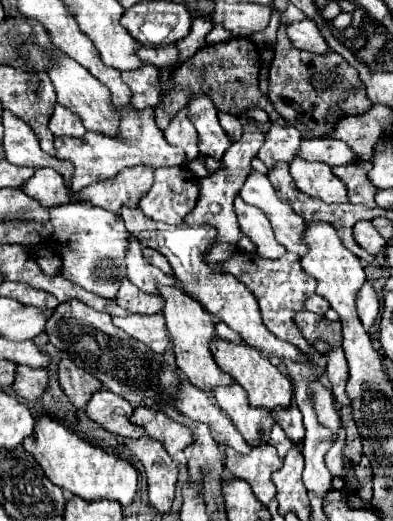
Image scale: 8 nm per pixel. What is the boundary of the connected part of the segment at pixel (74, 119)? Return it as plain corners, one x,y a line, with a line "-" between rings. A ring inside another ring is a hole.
56,104
54,108
54,114
50,118
50,130
54,136
82,136
86,132
80,116
62,104

